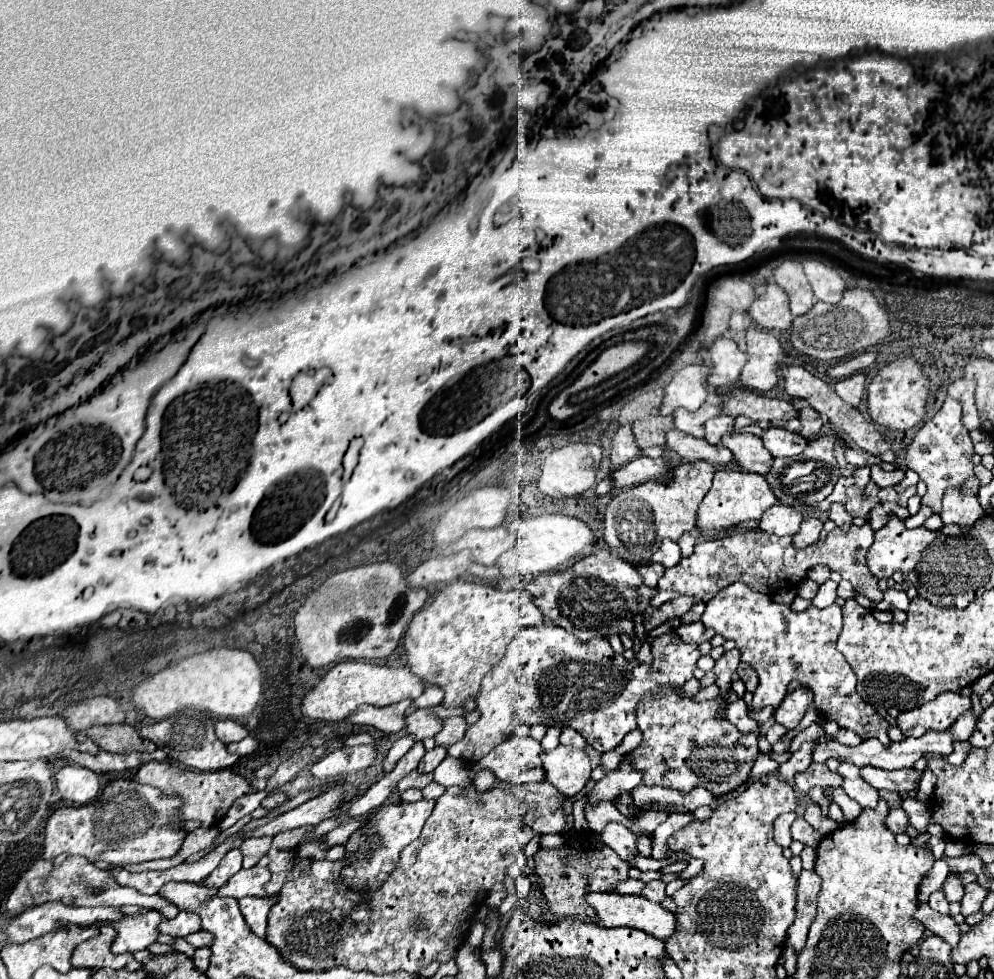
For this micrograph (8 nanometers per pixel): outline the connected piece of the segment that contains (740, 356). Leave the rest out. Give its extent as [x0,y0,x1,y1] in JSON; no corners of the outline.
[709,338,747,388]

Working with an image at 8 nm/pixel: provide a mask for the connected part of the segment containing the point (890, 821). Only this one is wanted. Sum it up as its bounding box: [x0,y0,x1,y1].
[887,808,907,834]

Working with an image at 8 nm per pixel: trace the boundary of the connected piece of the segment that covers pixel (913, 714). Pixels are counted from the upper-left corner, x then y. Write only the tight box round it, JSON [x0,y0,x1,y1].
[897,692,971,736]

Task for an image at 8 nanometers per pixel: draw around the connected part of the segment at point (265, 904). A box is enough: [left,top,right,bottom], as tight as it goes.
[239,898,277,936]

